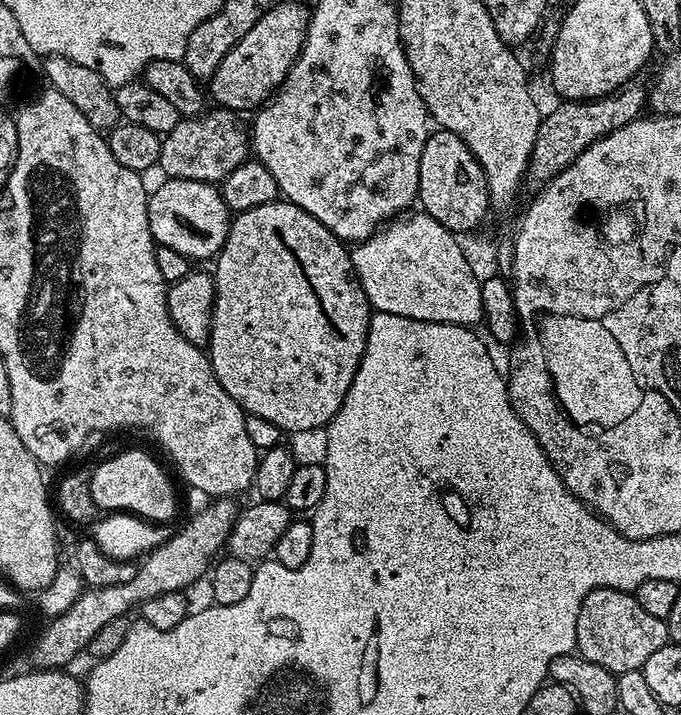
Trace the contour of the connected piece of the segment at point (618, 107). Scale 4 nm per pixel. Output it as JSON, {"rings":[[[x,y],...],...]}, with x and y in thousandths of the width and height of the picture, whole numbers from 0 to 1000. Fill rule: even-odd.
{"rings":[[[924,115],[913,123],[906,123],[897,134],[881,134],[877,140],[828,140],[812,154],[800,161],[790,176],[784,193],[784,210],[775,228],[774,245],[783,246],[791,255],[803,255],[815,249],[819,242],[855,210],[860,210],[878,193],[900,185],[903,179],[919,176],[927,168],[941,161],[941,151],[949,145],[947,119]]]}

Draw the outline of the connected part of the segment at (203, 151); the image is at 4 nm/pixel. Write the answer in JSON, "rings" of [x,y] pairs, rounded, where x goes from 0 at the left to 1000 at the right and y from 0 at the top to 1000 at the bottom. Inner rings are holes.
{"rings":[[[317,148],[313,152],[313,157],[305,154],[292,162],[264,166],[256,176],[256,182],[250,182],[236,194],[232,235],[233,239],[242,241],[239,243],[242,248],[254,252],[289,252],[291,255],[322,259],[335,248],[338,238],[355,232],[355,227],[366,222],[367,190],[360,175],[358,179],[352,175],[354,164],[348,158],[336,157],[332,151]]]}

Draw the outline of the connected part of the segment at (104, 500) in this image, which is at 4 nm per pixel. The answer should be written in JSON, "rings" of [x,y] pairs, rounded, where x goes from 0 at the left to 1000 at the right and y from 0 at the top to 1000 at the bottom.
{"rings":[[[176,632],[134,656],[132,691],[150,713],[189,717],[222,730],[247,730],[258,716],[258,688],[244,662],[223,638],[211,632]]]}

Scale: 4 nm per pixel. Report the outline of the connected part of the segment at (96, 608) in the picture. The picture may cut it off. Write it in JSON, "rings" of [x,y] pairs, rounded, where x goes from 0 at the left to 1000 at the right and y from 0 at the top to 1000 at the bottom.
{"rings":[[[317,697],[305,702],[272,738],[258,738],[241,761],[232,762],[200,789],[200,801],[191,814],[179,814],[179,820],[125,821],[94,857],[75,863],[70,874],[19,920],[16,938],[31,943],[98,936],[100,927],[128,908],[132,892],[138,892],[156,870],[188,862],[192,850],[194,855],[204,852],[220,836],[232,836],[232,831],[276,825],[298,800],[301,804],[307,799],[308,790],[319,782],[317,771],[333,762],[335,748],[347,734],[347,702],[341,697]]]}

